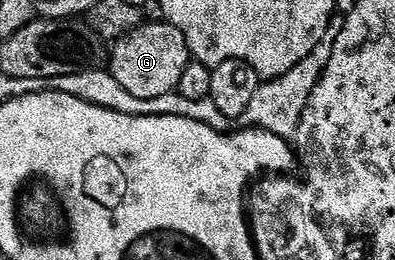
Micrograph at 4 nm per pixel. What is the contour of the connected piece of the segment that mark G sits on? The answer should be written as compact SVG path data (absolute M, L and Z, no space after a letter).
M164 20L146 21L127 36L112 43L107 69L115 76L115 80L119 80L119 84L123 84L123 88L127 88L131 96L156 102L159 96L176 91L179 79L183 76L183 68L187 68L190 60L187 40L183 40L183 32L179 32L179 28Z

